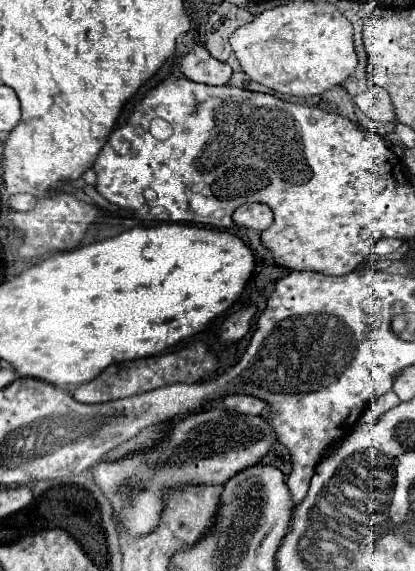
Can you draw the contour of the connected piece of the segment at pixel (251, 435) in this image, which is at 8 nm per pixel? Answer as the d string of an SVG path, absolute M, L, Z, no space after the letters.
M212 409L190 415L176 421L170 433L172 435L156 447L156 451L132 455L118 463L98 463L92 467L96 485L102 489L120 523L130 533L146 535L156 529L162 513L162 491L180 489L186 483L226 483L230 475L236 475L236 471L244 471L244 467L260 463L278 439L266 417L240 415L228 409Z

